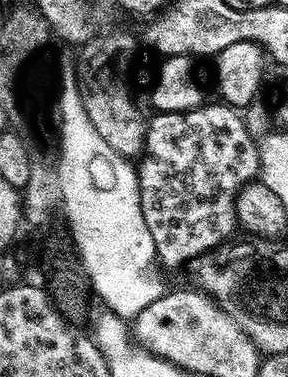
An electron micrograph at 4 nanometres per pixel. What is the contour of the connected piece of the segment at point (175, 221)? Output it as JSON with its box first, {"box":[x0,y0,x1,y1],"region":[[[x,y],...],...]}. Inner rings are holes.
{"box":[137,103,260,269],"region":[[[208,103],[184,113],[156,112],[147,127],[147,148],[137,165],[141,209],[149,226],[149,235],[153,235],[158,264],[169,269],[179,269],[186,261],[187,264],[194,262],[202,253],[210,253],[236,236],[239,220],[235,196],[244,185],[260,176],[260,142],[249,133],[240,110],[232,109],[226,103],[218,104]]]}

